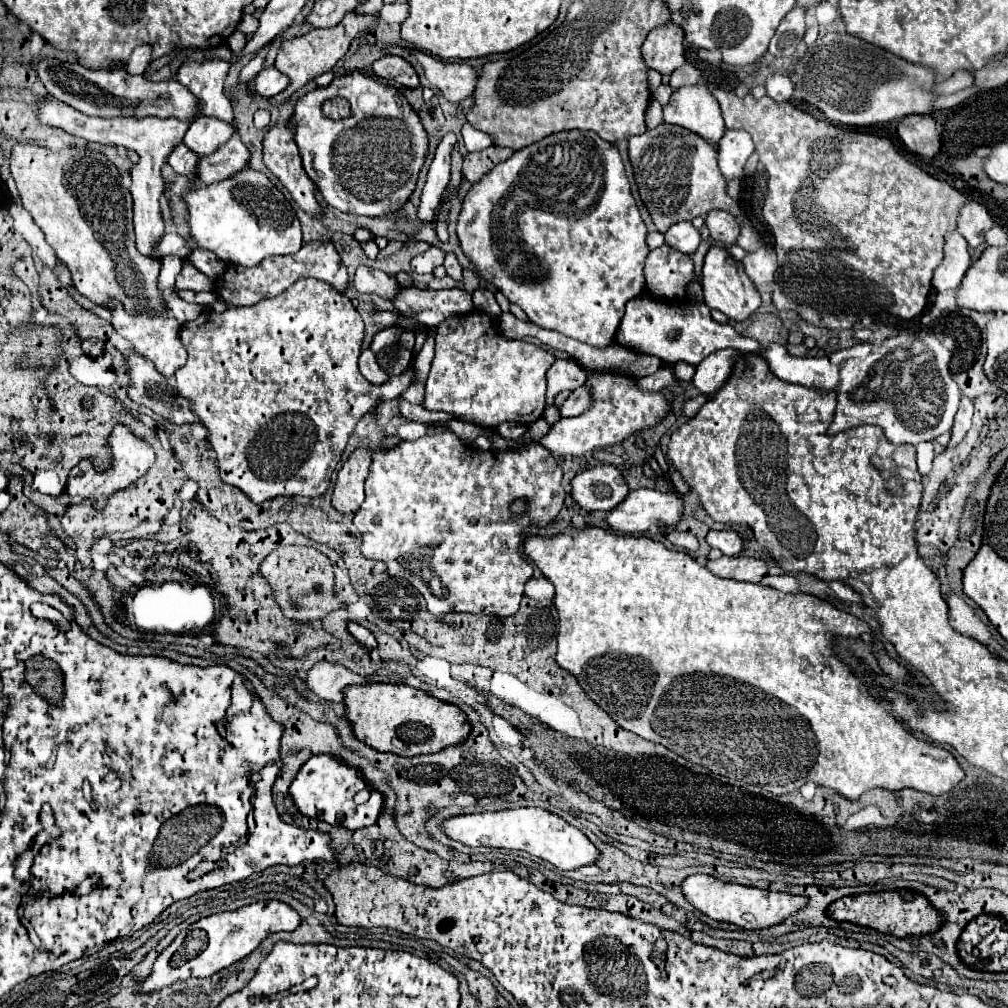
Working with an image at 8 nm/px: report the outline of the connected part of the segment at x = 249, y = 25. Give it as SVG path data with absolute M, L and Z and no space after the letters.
M244 14L237 29L246 34L254 34L259 26L259 20L253 14Z

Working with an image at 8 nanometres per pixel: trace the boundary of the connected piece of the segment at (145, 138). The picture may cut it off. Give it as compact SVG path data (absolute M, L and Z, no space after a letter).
M44 99L36 111L36 117L42 125L58 127L70 135L76 135L86 141L96 141L102 145L122 145L132 149L140 155L140 163L136 163L136 173L132 173L132 199L134 199L134 229L136 229L136 247L142 255L158 257L152 247L164 233L164 221L160 213L160 195L164 193L164 179L162 179L162 165L166 165L168 155L174 151L176 145L182 143L182 137L188 129L186 121L178 119L104 119L104 117L90 117L78 113L70 105L62 105L58 101Z

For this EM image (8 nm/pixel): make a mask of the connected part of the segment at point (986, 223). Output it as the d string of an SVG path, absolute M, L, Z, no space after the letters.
M968 201L958 211L958 233L964 235L972 249L976 249L984 241L984 235L992 225L992 217L988 215L986 207L978 201Z

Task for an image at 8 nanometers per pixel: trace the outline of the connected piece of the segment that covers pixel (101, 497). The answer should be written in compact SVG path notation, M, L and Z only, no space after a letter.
M124 423L114 425L112 433L106 439L106 449L110 453L110 465L106 469L98 469L90 463L90 459L82 459L82 463L78 463L70 471L70 479L68 479L68 485L66 485L68 495L82 495L82 497L96 499L96 509L102 509L108 495L112 495L118 489L128 487L134 481L138 481L150 469L150 465L156 461L152 445L148 441L136 437L132 433L132 429Z

